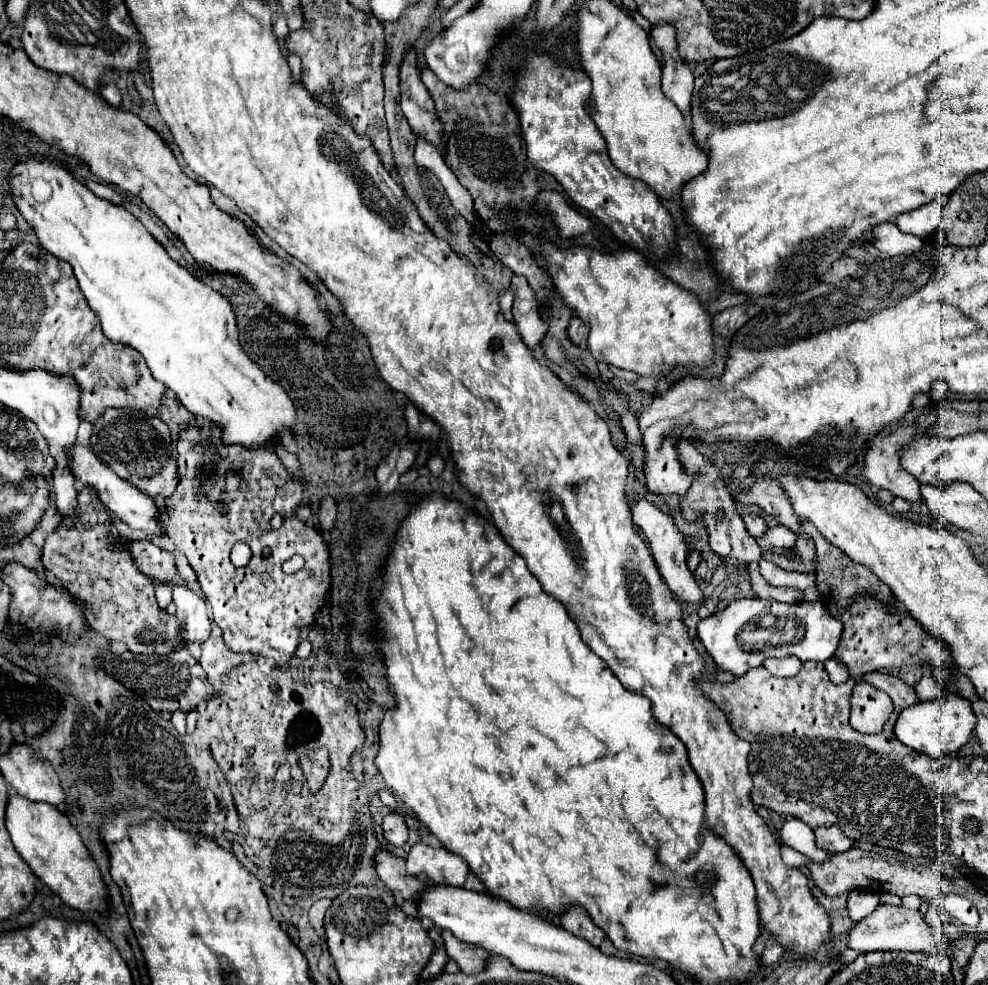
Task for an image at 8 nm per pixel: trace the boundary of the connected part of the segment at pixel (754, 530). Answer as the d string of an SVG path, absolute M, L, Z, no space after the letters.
M747 516L747 518L743 518L743 522L745 522L745 526L747 526L749 534L751 534L751 536L755 536L755 538L763 536L763 532L767 530L765 520L763 520L763 518L759 518L759 516Z

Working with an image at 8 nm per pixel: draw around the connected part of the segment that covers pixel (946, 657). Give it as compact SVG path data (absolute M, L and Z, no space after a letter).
M863 596L855 600L851 610L837 610L835 606L831 606L829 610L845 626L835 658L849 668L849 674L851 678L855 678L855 682L859 682L863 674L873 670L901 668L901 666L911 666L911 664L919 664L921 660L927 660L933 664L935 678L939 680L939 684L949 688L951 654L947 646L937 636L923 630L909 614L901 612L897 616L891 616L879 602L875 602L873 598L863 598Z

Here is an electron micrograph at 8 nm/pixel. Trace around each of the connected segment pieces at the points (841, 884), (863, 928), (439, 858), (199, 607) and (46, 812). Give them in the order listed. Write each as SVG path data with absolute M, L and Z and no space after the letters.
M851 848L841 854L831 854L827 862L807 862L807 868L813 876L815 886L825 894L825 896L841 896L845 892L857 890L857 888L869 888L877 892L891 892L897 896L909 896L917 894L919 898L925 898L929 902L929 912L925 914L927 922L931 926L941 924L941 894L945 894L945 884L949 884L947 876L941 876L939 864L925 864L925 866L907 866L897 860L891 860L883 854L877 852L865 852L861 848Z
M879 904L869 916L859 922L853 922L851 930L845 934L847 946L859 954L875 950L909 950L909 952L929 952L929 954L947 954L949 934L943 928L931 928L925 924L917 910L907 910L905 906Z
M419 842L409 850L407 872L425 874L437 884L463 886L469 874L469 866L461 856L451 854L445 848L431 848Z
M173 586L173 602L177 604L175 616L179 622L177 640L185 644L203 644L211 634L205 600L185 586Z
M13 794L7 806L7 830L21 858L29 864L35 876L43 880L63 900L63 904L77 908L79 912L97 912L101 916L107 916L107 890L109 888L103 882L103 876L99 874L99 866L95 866L91 852L87 850L87 846L83 846L83 838L79 838L79 832L75 830L75 826L71 826L71 822L67 822L67 816L59 808L47 802L33 802L19 794Z

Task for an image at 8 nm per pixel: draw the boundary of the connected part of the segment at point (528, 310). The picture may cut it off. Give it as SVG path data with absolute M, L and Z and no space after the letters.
M523 276L511 278L511 290L515 292L513 320L517 324L517 330L529 348L539 348L539 344L545 336L547 324L541 320L541 316L537 312L539 304L535 302L535 292L531 290L527 278L523 278Z

